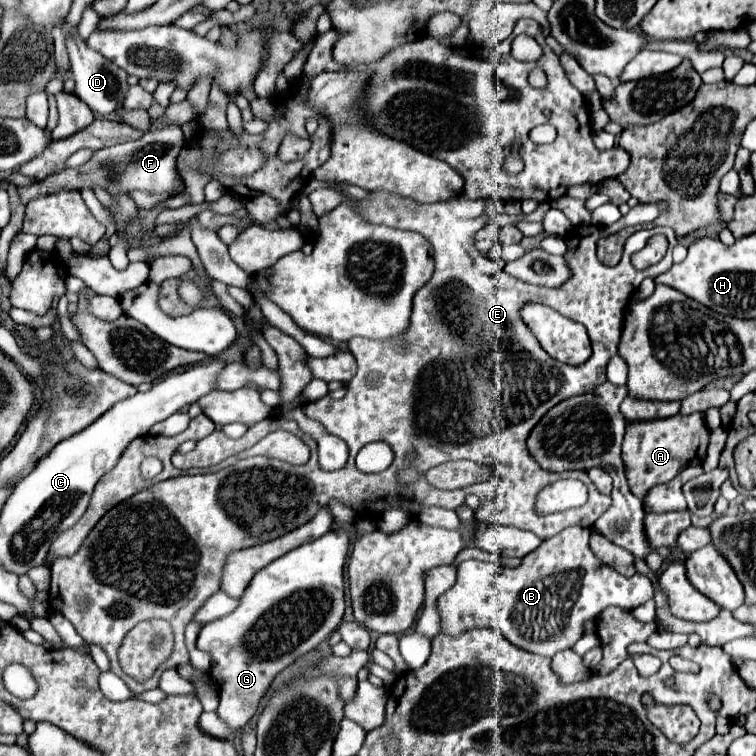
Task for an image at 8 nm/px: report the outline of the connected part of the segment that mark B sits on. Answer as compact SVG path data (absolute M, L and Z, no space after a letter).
M571 526L559 532L557 536L545 540L539 548L529 552L519 566L499 566L491 562L465 560L457 566L457 582L451 590L447 590L439 598L441 612L441 632L461 634L467 628L495 628L505 634L515 646L525 648L527 652L539 656L553 656L555 652L573 648L575 642L583 636L583 624L587 620L595 620L607 606L621 606L625 610L633 610L653 598L651 582L645 576L625 578L609 564L603 564L589 548L589 528Z

